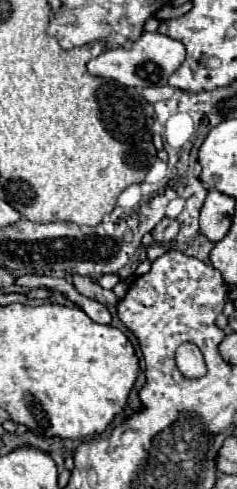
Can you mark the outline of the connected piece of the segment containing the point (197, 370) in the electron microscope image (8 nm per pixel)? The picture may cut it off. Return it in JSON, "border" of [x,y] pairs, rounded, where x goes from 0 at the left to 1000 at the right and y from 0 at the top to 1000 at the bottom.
{"border":[[[789,699],[743,718],[738,740],[776,773],[852,773],[869,765],[869,740],[827,703]]]}

